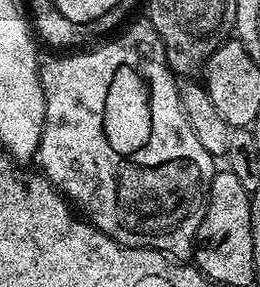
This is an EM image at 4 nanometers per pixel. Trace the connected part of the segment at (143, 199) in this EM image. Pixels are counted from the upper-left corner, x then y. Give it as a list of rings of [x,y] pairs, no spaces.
[[[143,22],[143,24],[134,25],[125,36],[119,36],[112,38],[117,38],[117,40],[109,39],[104,42],[109,42],[109,44],[104,44],[101,48],[94,49],[93,52],[77,51],[75,54],[60,54],[57,55],[60,56],[57,60],[50,61],[48,65],[45,63],[41,67],[40,85],[44,91],[44,129],[38,153],[41,168],[39,171],[44,179],[50,181],[61,196],[71,201],[99,232],[104,232],[126,248],[154,248],[177,261],[184,262],[194,252],[196,231],[206,214],[210,181],[218,171],[217,161],[202,147],[202,142],[198,142],[192,123],[188,121],[188,115],[184,113],[184,107],[180,101],[181,85],[172,69],[168,67],[160,35],[155,32],[152,25]]]

